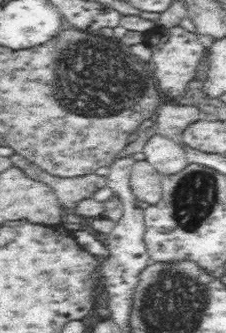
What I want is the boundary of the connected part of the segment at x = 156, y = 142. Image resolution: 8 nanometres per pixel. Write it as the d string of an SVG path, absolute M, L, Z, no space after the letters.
M155 134L144 146L146 162L162 174L171 176L190 165L187 154L169 137Z

